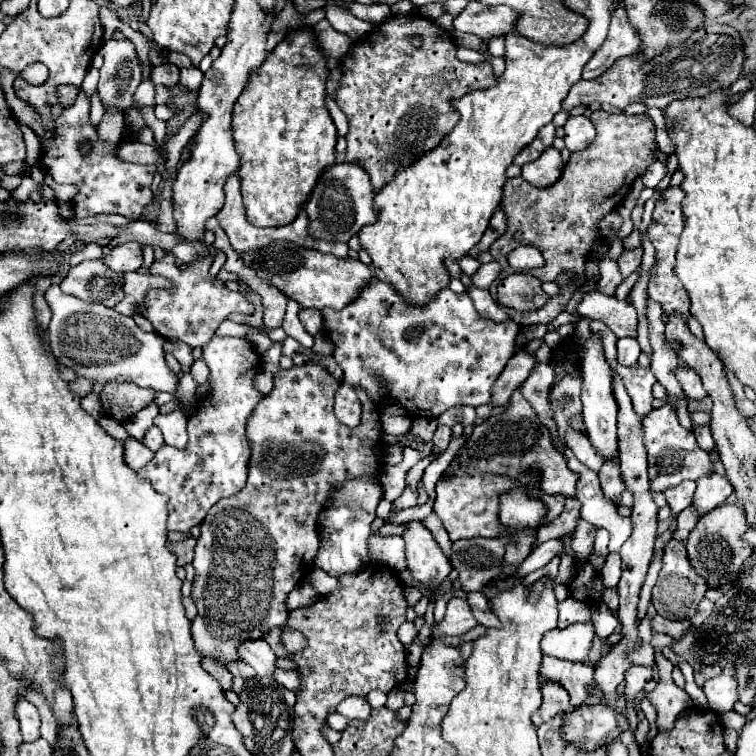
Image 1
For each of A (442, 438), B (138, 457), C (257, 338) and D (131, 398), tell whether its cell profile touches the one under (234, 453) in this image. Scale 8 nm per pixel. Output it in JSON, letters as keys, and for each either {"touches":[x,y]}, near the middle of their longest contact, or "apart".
{"A":"apart","B":{"touches":[147,463]},"C":{"touches":[253,346]},"D":"apart"}

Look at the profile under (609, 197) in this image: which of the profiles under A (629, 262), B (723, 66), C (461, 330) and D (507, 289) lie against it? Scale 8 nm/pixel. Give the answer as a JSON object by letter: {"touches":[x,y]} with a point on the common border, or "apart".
{"A":"apart","B":{"touches":[611,109]},"C":{"touches":[515,322]},"D":{"touches":[529,310]}}

